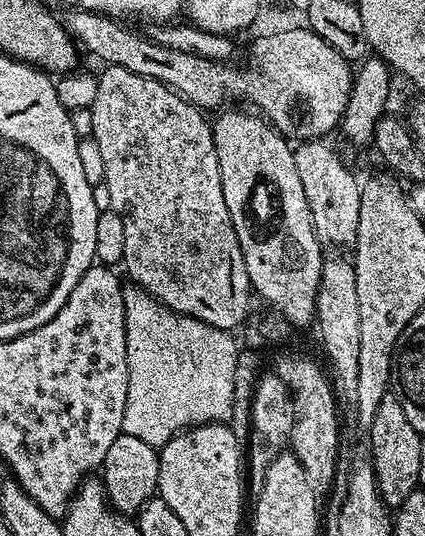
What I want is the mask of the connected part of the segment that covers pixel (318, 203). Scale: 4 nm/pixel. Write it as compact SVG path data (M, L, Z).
M325 140L301 142L294 149L296 172L300 174L300 184L304 187L304 199L308 199L308 211L312 215L312 223L319 241L330 245L353 246L360 227L360 195L362 185L354 178L354 173L342 162L342 157Z

